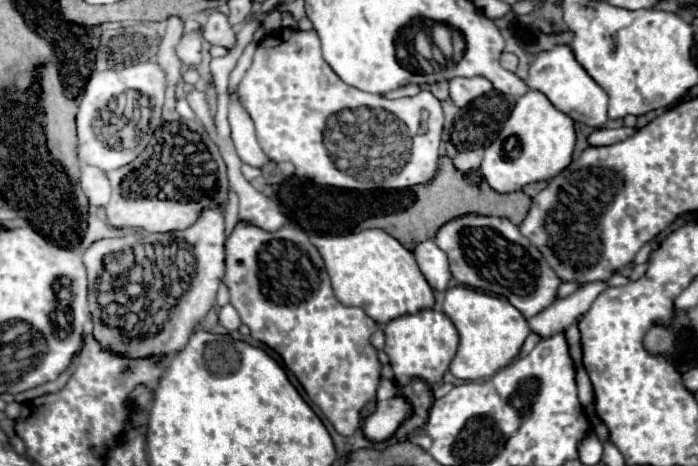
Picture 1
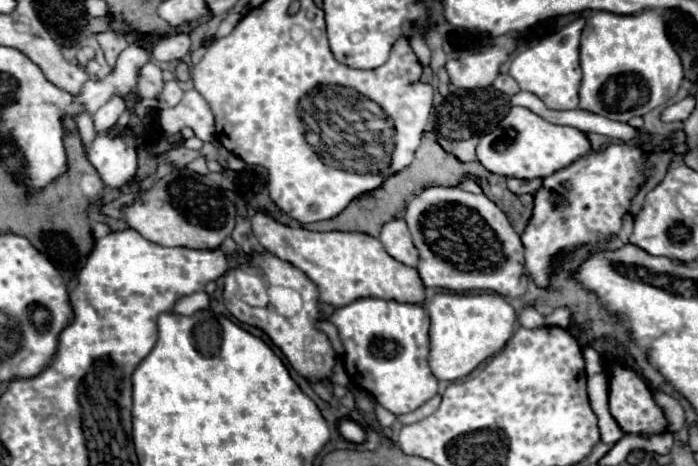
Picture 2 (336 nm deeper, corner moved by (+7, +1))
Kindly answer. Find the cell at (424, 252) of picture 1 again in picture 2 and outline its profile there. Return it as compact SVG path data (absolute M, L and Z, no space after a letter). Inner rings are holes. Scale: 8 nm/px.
M390 220L382 226L382 234L380 234L380 242L386 246L388 254L392 258L396 258L398 262L416 268L420 262L420 252L412 242L410 230L406 226L404 220Z

